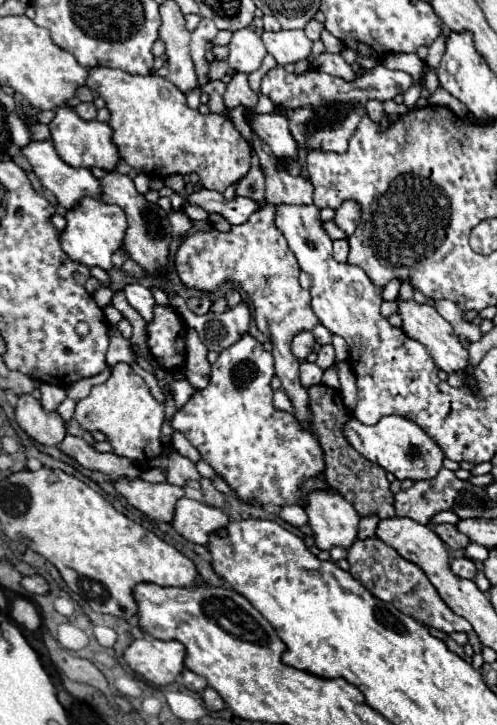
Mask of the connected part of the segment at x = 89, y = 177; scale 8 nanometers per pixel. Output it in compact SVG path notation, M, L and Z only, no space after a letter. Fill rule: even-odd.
M31 140L29 144L25 144L21 148L21 154L29 160L33 172L39 176L39 180L43 182L43 186L47 190L51 190L57 196L57 202L65 208L73 208L83 196L93 196L97 198L101 194L99 188L99 180L91 174L89 168L73 168L69 164L65 164L63 160L59 160L59 154L53 148L51 140Z

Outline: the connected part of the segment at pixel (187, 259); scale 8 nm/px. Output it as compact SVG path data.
M265 204L263 208L255 210L251 214L251 218L245 224L231 224L229 232L219 232L215 228L211 230L199 230L193 234L187 234L183 238L183 242L179 244L177 252L175 252L175 270L183 282L185 288L191 290L199 290L199 292L213 292L217 290L221 284L233 280L237 282L247 296L253 302L255 310L261 310L265 320L267 320L267 328L269 328L269 338L273 342L273 358L275 358L275 374L281 378L281 386L285 388L285 392L289 394L293 406L295 406L295 416L301 420L301 424L305 428L309 428L309 404L307 404L307 390L299 384L299 360L293 356L291 352L291 340L297 332L301 330L313 330L319 322L319 318L315 316L313 308L311 308L311 296L309 290L303 290L299 286L299 262L295 260L295 254L291 252L291 248L287 246L287 240L283 240L283 234L275 228L275 204Z

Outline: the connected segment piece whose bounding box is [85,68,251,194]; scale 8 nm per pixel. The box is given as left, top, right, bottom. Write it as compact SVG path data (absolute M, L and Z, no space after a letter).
M89 68L85 84L99 92L111 112L107 124L113 128L119 156L149 178L197 172L203 188L223 194L229 184L249 172L251 150L235 124L221 114L203 116L199 110L191 110L183 92L159 74L131 76L115 68Z

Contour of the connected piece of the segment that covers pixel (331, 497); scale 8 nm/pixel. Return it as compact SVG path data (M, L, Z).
M335 490L311 492L307 496L307 516L315 544L321 550L331 550L335 546L351 548L357 540L359 514Z

